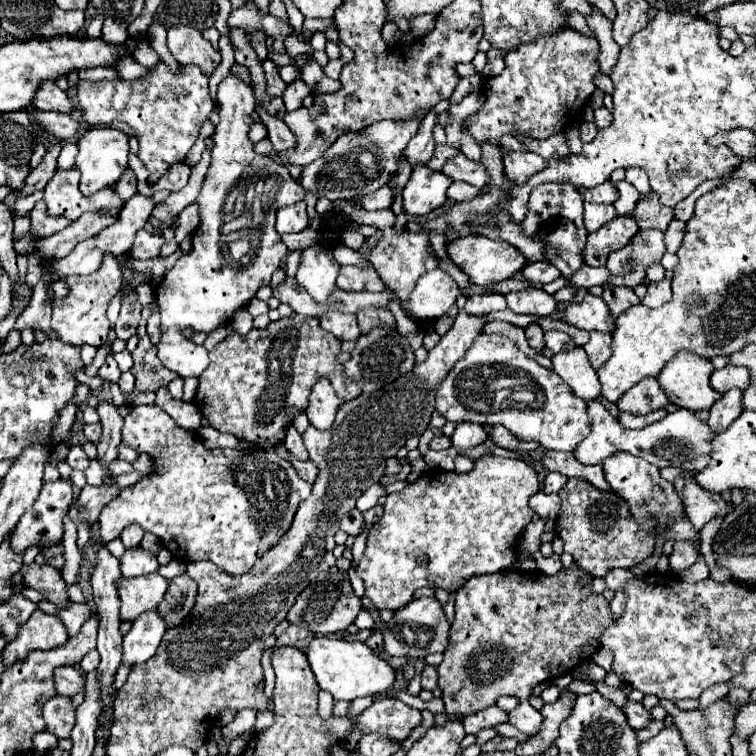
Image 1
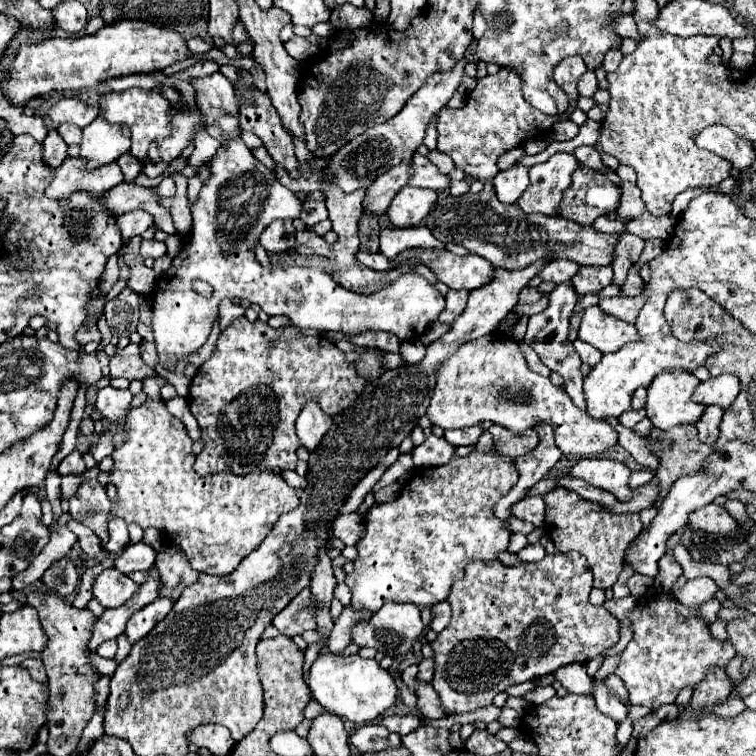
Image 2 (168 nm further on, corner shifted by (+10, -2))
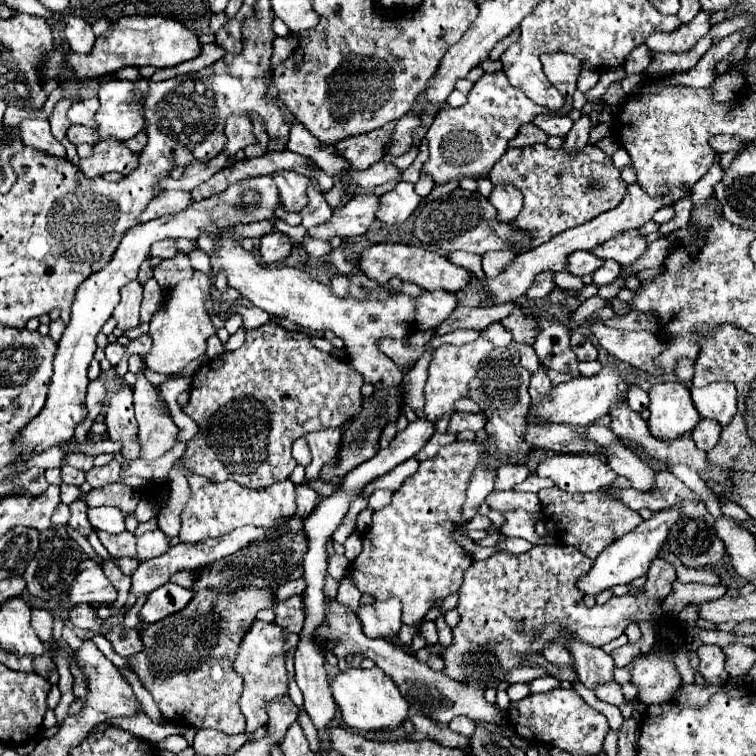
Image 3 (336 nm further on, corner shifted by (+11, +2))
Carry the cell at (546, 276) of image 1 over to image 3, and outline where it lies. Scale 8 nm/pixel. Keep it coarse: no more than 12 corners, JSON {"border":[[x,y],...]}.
{"border":[[592,251],[568,257],[568,271],[578,277],[594,273],[604,259]]}

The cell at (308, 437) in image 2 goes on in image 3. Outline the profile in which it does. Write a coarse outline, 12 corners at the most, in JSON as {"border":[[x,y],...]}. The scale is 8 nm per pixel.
{"border":[[340,429],[306,435],[312,463],[306,481],[318,479],[320,469],[336,461]]}

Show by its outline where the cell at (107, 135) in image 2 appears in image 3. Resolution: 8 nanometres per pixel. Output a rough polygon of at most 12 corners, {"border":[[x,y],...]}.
{"border":[[146,77],[106,81],[96,123],[100,141],[132,139],[144,127]]}

